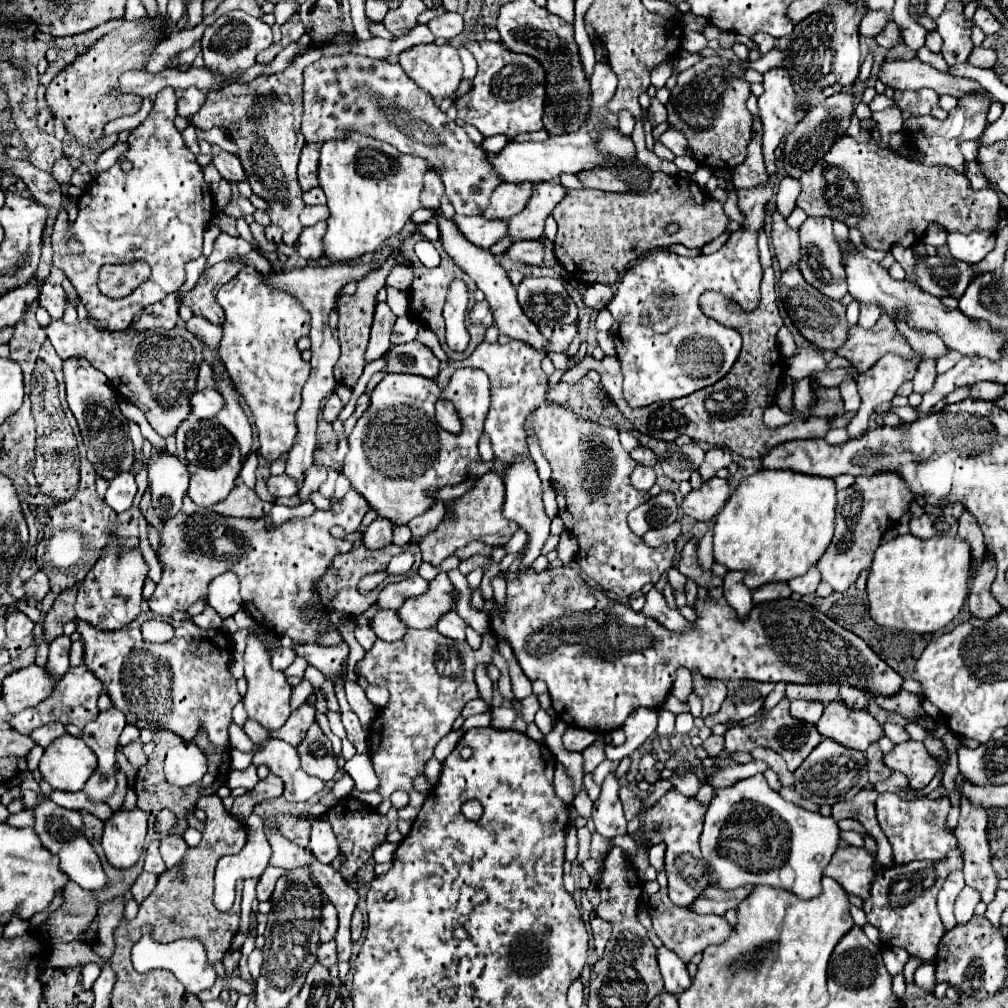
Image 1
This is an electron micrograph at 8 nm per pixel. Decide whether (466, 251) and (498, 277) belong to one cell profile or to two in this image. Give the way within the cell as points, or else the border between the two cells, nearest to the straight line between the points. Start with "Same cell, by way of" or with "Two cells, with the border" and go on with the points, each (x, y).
Same cell, by way of (482, 267)

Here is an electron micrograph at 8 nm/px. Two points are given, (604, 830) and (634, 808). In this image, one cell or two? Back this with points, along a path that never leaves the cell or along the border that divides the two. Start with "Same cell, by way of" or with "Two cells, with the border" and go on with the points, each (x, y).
Two cells, with the border (623, 785), (618, 790), (618, 796), (622, 801), (624, 816), (626, 817), (627, 821)

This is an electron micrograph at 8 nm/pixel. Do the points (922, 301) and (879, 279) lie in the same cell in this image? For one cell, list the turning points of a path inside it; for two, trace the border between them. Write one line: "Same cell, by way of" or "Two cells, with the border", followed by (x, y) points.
Same cell, by way of (901, 294)

